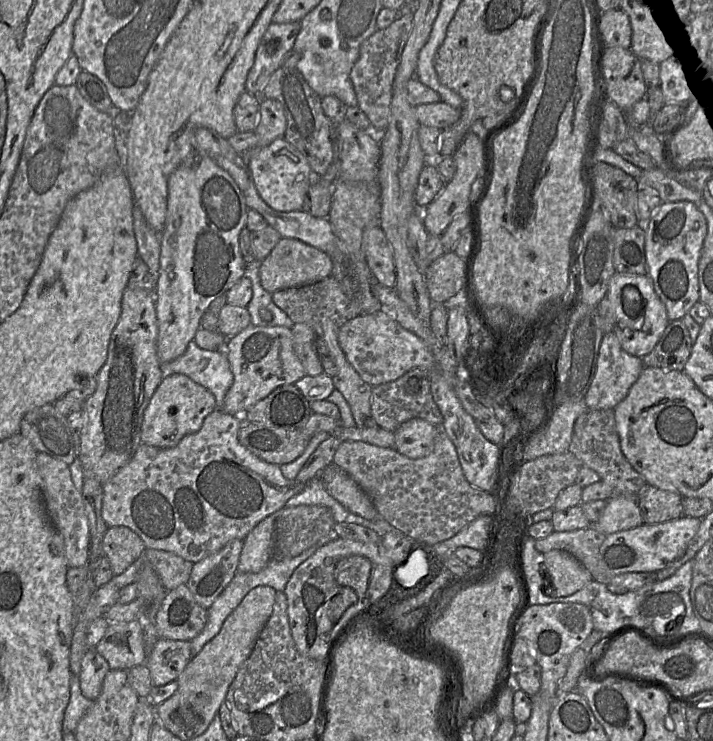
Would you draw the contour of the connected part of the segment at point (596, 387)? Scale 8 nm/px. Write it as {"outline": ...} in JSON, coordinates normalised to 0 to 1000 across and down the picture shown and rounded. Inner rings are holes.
{"outline":[[[860,447],[849,451],[840,471],[836,503],[819,536],[825,553],[861,552],[877,538],[902,498],[900,484],[877,475]]]}

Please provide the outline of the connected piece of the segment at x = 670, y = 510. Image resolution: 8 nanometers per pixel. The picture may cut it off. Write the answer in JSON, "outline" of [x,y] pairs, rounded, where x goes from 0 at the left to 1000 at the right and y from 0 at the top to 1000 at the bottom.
{"outline":[[[906,655],[893,668],[903,707],[921,707],[958,696],[957,669],[947,663]]]}

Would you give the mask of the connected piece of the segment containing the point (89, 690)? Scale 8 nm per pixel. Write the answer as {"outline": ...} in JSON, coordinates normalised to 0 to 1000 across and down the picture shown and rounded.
{"outline":[[[126,874],[116,891],[111,910],[115,937],[129,946],[136,943],[143,931],[143,924],[154,900],[149,889],[132,874]]]}

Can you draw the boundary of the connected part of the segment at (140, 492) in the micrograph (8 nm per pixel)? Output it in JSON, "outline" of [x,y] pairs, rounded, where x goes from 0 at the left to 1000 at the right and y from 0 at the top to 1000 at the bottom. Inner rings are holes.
{"outline":[[[302,552],[286,565],[282,578],[276,583],[258,588],[245,603],[220,605],[198,598],[181,625],[168,632],[150,650],[143,653],[143,699],[147,706],[151,711],[177,710],[196,723],[205,740],[241,745],[271,761],[306,745],[328,727],[342,729],[363,704],[400,684],[401,677],[421,665],[428,655],[415,650],[415,646],[401,646],[390,628],[369,622],[344,605],[334,594],[337,578],[338,568],[335,565]]]}

